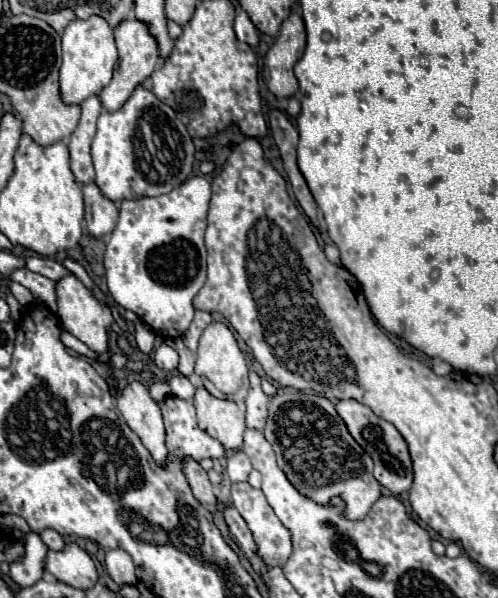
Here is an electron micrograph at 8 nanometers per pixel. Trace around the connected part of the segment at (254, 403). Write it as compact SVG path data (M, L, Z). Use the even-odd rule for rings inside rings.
M251 371L249 377L251 377L251 389L249 389L249 395L245 399L245 403L247 403L247 427L263 431L265 421L267 421L269 397L261 391L259 375L255 371Z

